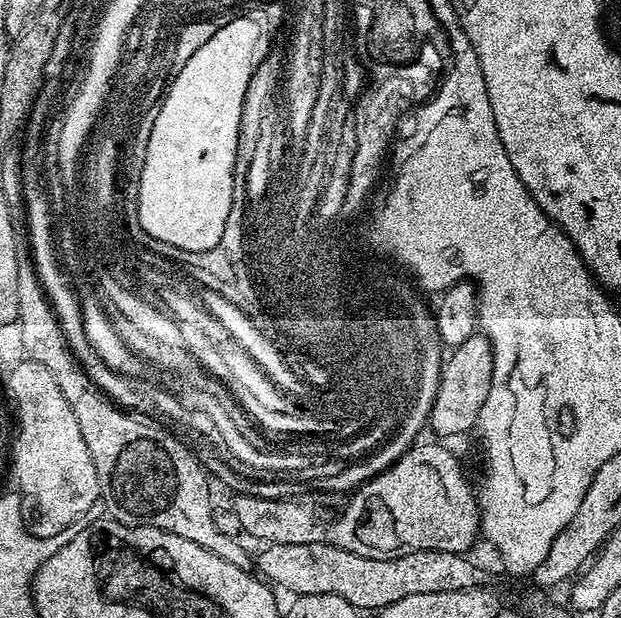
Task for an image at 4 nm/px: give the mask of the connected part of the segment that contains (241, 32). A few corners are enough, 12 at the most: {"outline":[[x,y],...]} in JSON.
{"outline":[[229,17],[155,111],[149,239],[218,244],[267,17]]}

